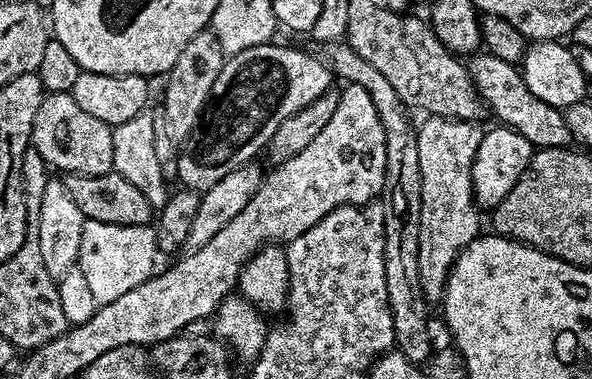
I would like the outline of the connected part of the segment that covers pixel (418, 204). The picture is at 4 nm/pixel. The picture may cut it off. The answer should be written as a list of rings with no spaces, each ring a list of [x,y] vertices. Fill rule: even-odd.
[[[347,40],[323,42],[322,60],[341,82],[362,87],[374,99],[374,111],[378,111],[378,119],[382,123],[382,131],[386,131],[386,179],[382,200],[382,223],[384,224],[384,262],[386,263],[386,295],[390,299],[390,315],[394,319],[396,332],[395,348],[406,359],[415,363],[427,362],[434,352],[432,333],[428,330],[428,312],[430,306],[424,298],[420,272],[418,271],[418,235],[422,227],[422,167],[418,167],[418,139],[416,138],[417,126],[412,125],[413,114],[406,103],[398,99],[398,91],[386,80],[386,75],[378,71],[371,63],[366,63],[354,47],[348,45]]]

